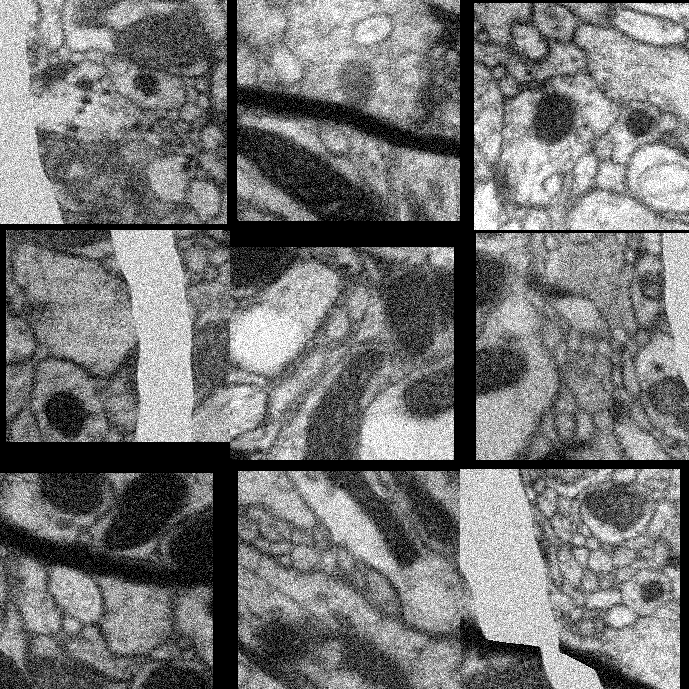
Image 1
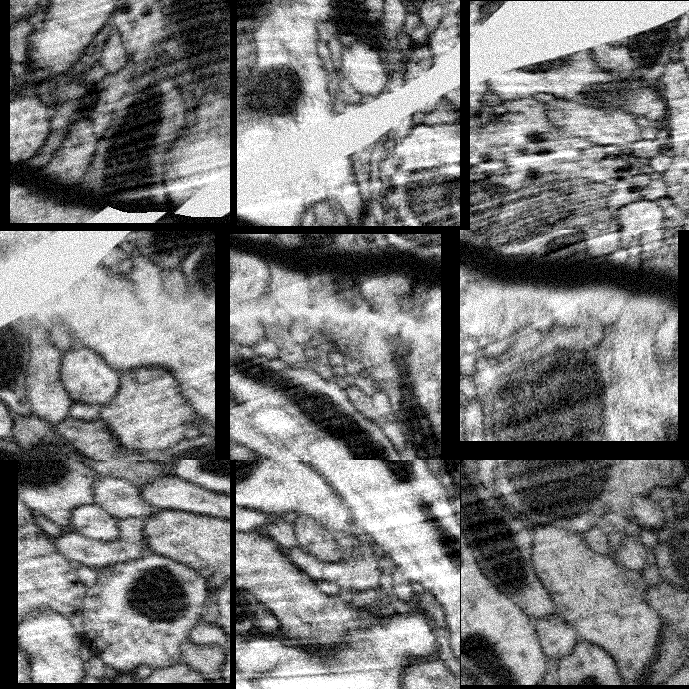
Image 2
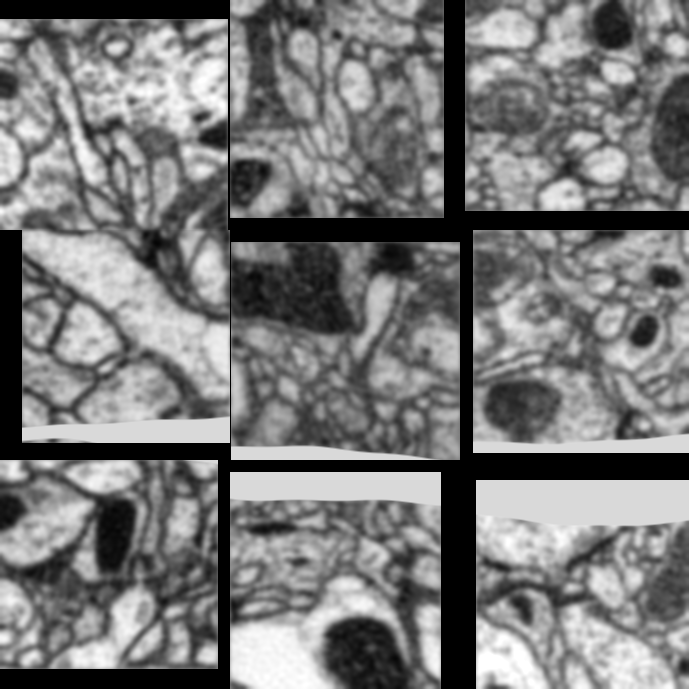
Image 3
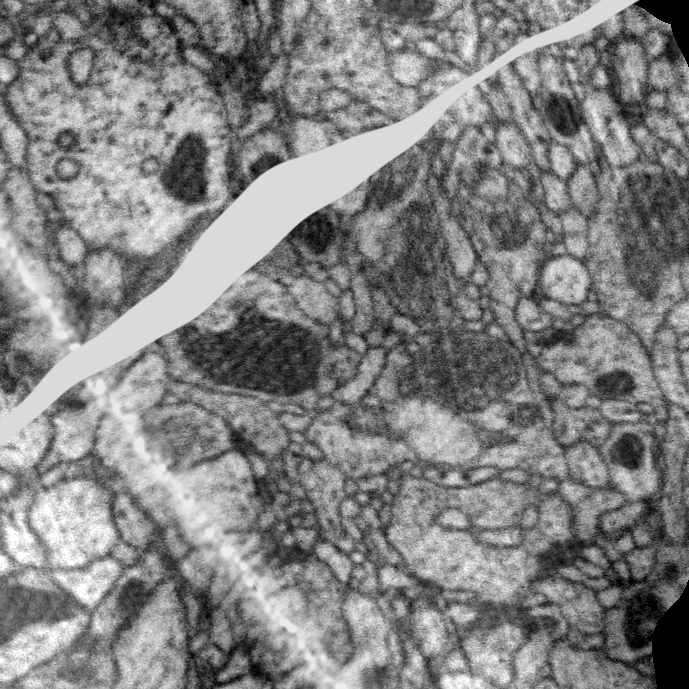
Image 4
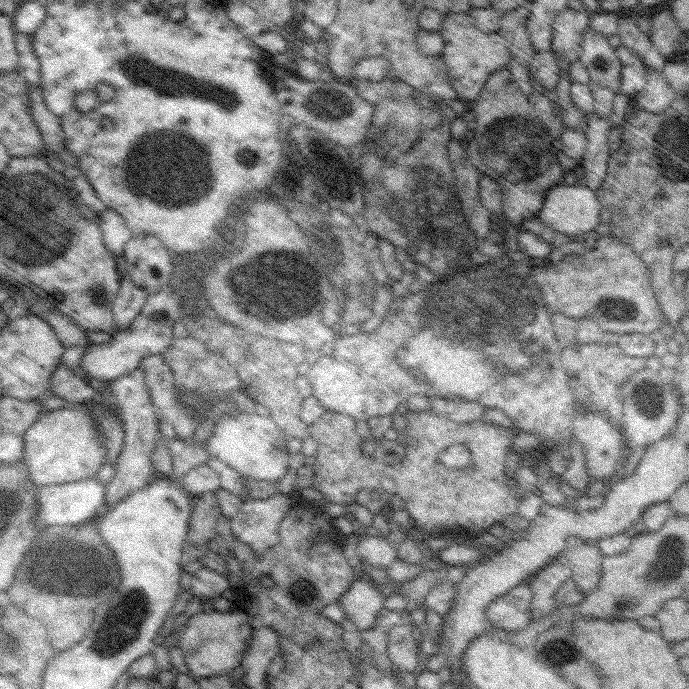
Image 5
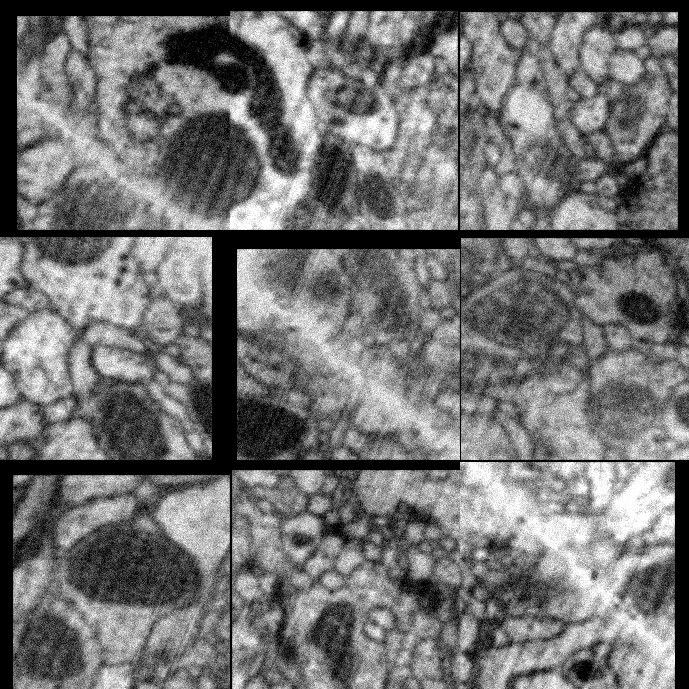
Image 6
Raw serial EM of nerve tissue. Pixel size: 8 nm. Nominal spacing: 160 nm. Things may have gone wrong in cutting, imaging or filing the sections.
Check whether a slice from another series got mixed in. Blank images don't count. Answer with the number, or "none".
none

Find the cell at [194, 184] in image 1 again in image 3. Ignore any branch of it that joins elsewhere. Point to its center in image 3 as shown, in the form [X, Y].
[606, 166]

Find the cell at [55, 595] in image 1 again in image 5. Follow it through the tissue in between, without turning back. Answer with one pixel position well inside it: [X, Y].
[22, 355]

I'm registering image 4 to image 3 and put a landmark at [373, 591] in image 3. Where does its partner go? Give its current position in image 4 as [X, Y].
[379, 625]

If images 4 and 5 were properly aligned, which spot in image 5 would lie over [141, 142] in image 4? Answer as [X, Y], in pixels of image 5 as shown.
[182, 100]

